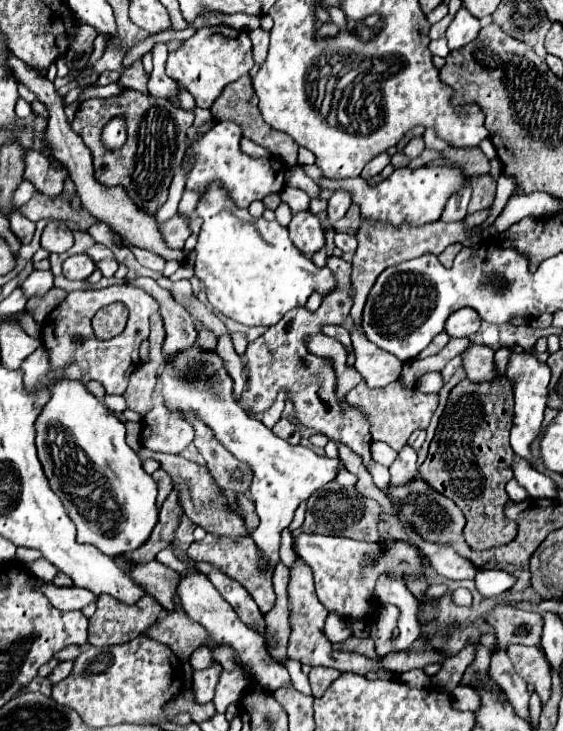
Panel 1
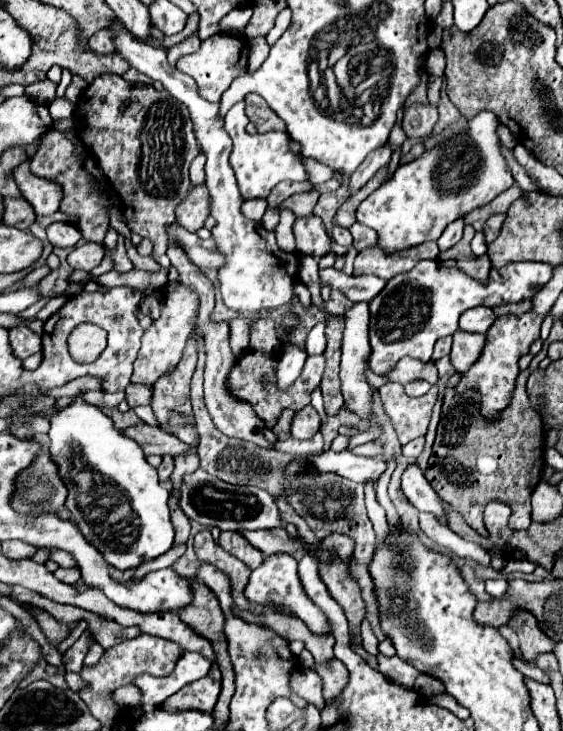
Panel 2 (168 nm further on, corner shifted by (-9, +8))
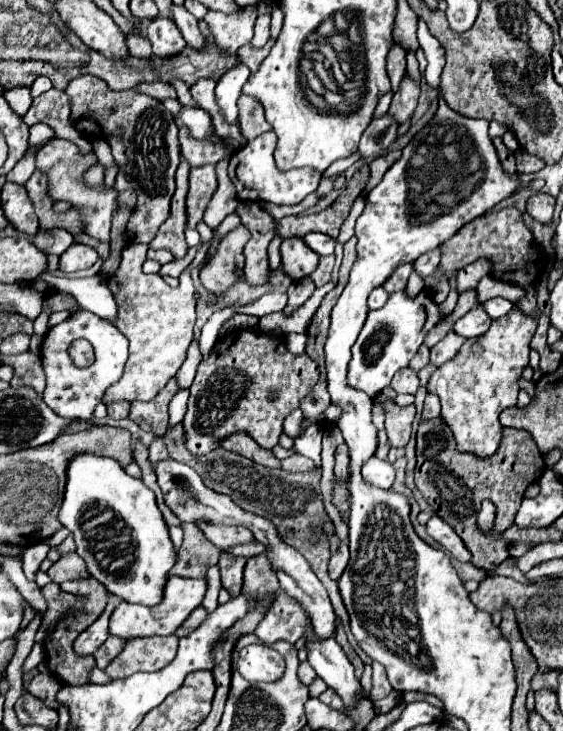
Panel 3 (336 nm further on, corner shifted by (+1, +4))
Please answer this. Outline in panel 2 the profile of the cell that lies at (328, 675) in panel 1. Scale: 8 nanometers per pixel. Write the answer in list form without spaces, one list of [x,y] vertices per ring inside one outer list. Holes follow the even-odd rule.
[[[333,659],[327,667],[317,665],[317,673],[323,679],[323,695],[327,701],[335,699],[339,695],[339,691],[343,691],[343,687],[347,685],[347,679],[349,679],[349,671],[339,659]]]

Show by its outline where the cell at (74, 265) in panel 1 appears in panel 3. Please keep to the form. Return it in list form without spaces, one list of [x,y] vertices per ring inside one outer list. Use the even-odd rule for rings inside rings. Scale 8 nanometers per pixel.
[[[73,243],[73,245],[61,255],[59,269],[65,271],[65,273],[79,271],[79,269],[89,269],[97,259],[99,259],[99,255],[97,255],[97,251],[95,251],[93,247],[83,245],[83,243]]]

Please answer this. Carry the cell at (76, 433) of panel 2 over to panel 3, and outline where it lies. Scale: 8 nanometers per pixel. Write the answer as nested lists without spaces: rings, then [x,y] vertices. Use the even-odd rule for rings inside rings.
[[[77,453],[67,463],[67,485],[59,521],[71,531],[77,545],[77,555],[87,563],[87,571],[101,581],[109,593],[129,603],[157,605],[161,601],[161,589],[169,577],[169,569],[175,563],[173,543],[169,539],[167,525],[157,509],[155,495],[145,487],[141,479],[125,473],[119,461],[93,453]]]

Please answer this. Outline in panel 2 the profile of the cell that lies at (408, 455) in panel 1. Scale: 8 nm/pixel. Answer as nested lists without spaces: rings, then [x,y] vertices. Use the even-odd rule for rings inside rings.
[[[411,465],[411,467],[405,469],[401,489],[407,495],[407,499],[419,511],[427,511],[427,513],[435,515],[441,523],[447,523],[447,507],[445,507],[445,503],[437,497],[437,493],[427,483],[425,475],[421,473],[421,469],[417,465]]]

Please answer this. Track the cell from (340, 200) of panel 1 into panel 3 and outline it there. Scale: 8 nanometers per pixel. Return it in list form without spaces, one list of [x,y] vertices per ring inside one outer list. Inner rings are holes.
[[[389,115],[373,119],[359,141],[361,159],[383,155],[389,149],[389,145],[395,141],[395,133],[397,133],[397,123]]]

